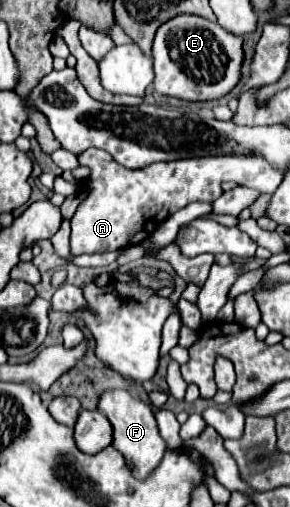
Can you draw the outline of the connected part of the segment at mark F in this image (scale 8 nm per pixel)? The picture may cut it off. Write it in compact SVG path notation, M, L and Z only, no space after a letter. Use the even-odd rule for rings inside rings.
M112 390L112 392L102 394L102 398L98 402L98 410L102 414L106 414L106 418L112 422L112 428L114 428L112 446L124 456L126 466L130 468L132 476L136 480L146 480L158 468L158 464L162 462L162 458L166 454L166 442L162 440L162 436L158 432L158 424L156 424L150 404L134 398L126 390Z

